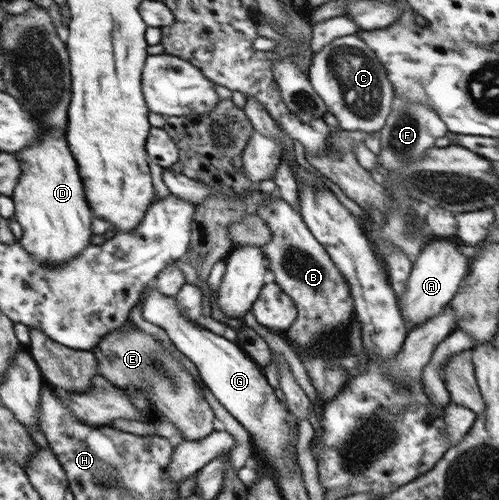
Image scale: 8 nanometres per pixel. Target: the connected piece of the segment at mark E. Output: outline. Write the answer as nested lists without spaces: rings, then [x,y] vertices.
[[[124,326],[116,328],[105,335],[100,343],[91,352],[97,356],[97,373],[104,376],[119,389],[135,388],[150,400],[159,411],[167,417],[168,422],[174,424],[184,440],[199,440],[209,437],[213,433],[214,412],[205,400],[205,394],[201,384],[193,378],[193,374],[187,372],[184,366],[174,360],[173,356],[163,349],[151,335],[145,333],[137,326],[130,331],[122,331]]]

